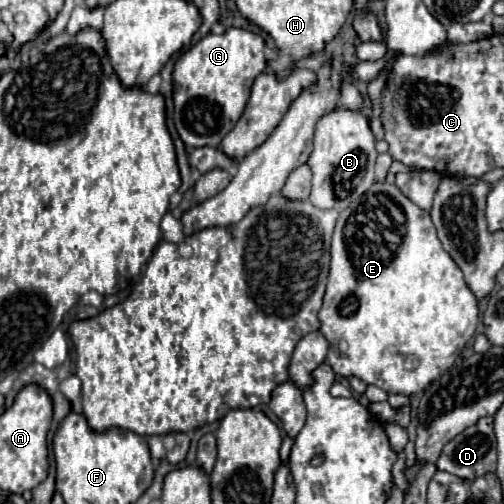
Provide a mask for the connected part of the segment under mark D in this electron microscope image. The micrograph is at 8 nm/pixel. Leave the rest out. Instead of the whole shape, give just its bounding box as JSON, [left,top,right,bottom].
[436,417,496,479]

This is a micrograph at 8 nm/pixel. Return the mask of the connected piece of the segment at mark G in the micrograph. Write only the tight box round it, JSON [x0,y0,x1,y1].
[174,29,266,147]

